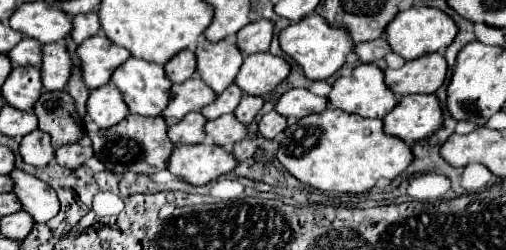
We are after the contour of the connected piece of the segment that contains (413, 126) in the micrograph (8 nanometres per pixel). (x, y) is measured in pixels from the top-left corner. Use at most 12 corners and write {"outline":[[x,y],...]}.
{"outline":[[436,95],[402,97],[382,119],[410,145],[442,127]]}

